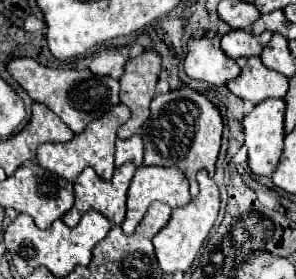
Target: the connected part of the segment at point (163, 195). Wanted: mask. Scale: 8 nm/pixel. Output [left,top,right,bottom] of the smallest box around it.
[122,167,190,233]

